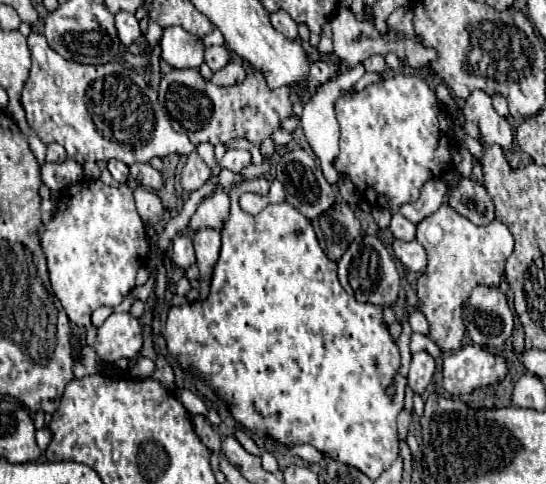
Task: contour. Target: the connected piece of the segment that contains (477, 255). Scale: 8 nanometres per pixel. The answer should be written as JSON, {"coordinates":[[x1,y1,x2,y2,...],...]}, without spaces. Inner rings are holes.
{"coordinates":[[444,203,436,213,418,223,416,241,428,253,428,267,418,279,420,309,432,325,430,337,434,339,434,343,444,353,450,353,460,349,466,333,462,323,462,303,480,281,484,281,486,285,498,285,504,263,514,249,514,237,500,219,494,219,490,225,478,227,460,217,456,211,448,209,448,205]]}

